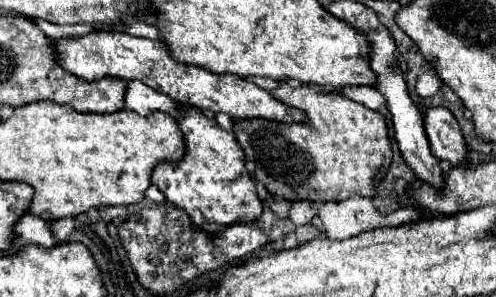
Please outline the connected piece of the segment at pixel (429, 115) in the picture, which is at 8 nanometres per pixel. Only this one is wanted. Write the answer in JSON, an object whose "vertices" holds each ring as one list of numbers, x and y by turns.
{"vertices":[[432,107,424,113,424,129,430,141,432,153,440,161,450,161,452,165,460,165,466,157,466,143,458,121,446,107]]}

